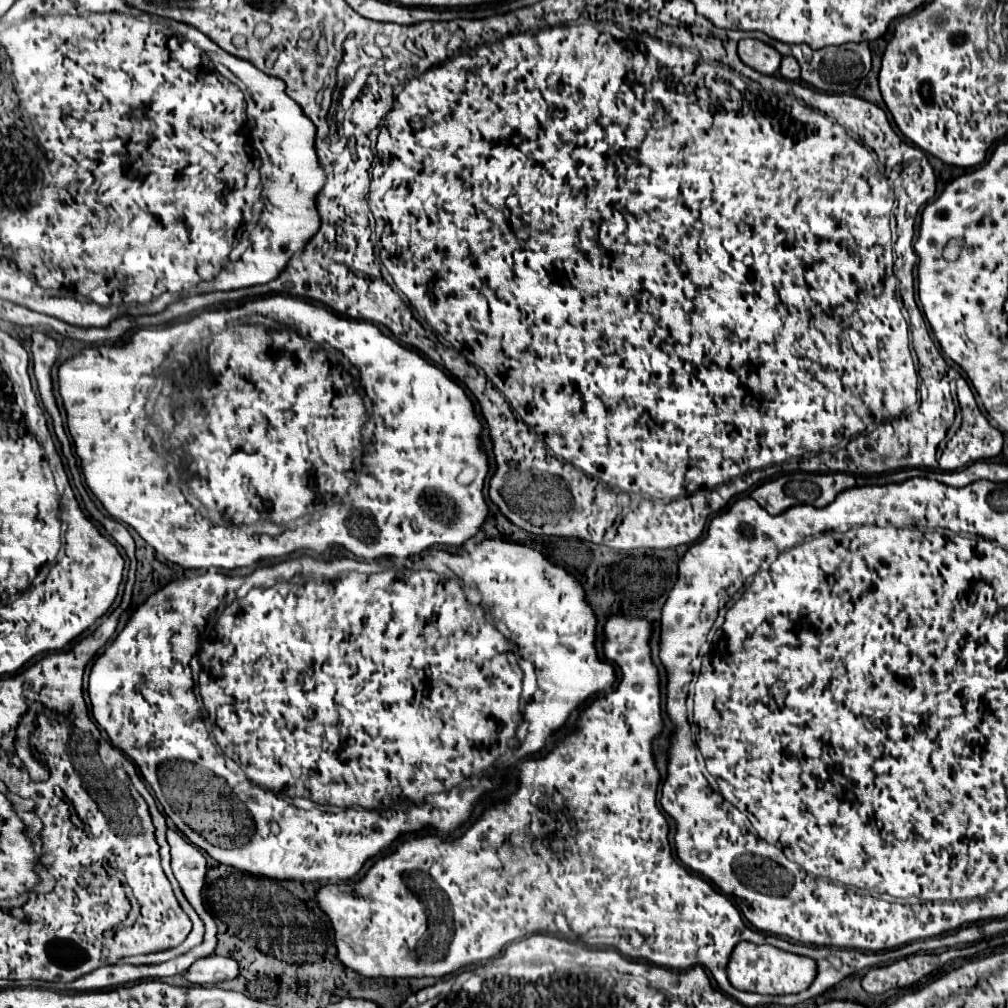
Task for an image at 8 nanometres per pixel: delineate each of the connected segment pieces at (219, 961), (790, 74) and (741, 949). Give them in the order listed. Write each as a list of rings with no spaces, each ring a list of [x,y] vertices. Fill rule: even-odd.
[[[217,954],[197,960],[185,974],[189,982],[199,984],[199,986],[213,986],[225,980],[233,980],[237,976],[239,976],[237,962],[233,958],[225,958]]]
[[[785,56],[781,62],[781,68],[779,68],[779,74],[787,80],[799,80],[801,66],[797,66],[797,60],[793,56]]]
[[[739,942],[733,948],[733,954],[729,956],[727,966],[727,978],[737,990],[755,992],[755,994],[799,994],[807,990],[817,976],[817,964],[815,960],[799,954],[791,954],[785,950],[779,950],[769,944],[753,944],[753,942]],[[775,952],[775,958],[773,958]]]

